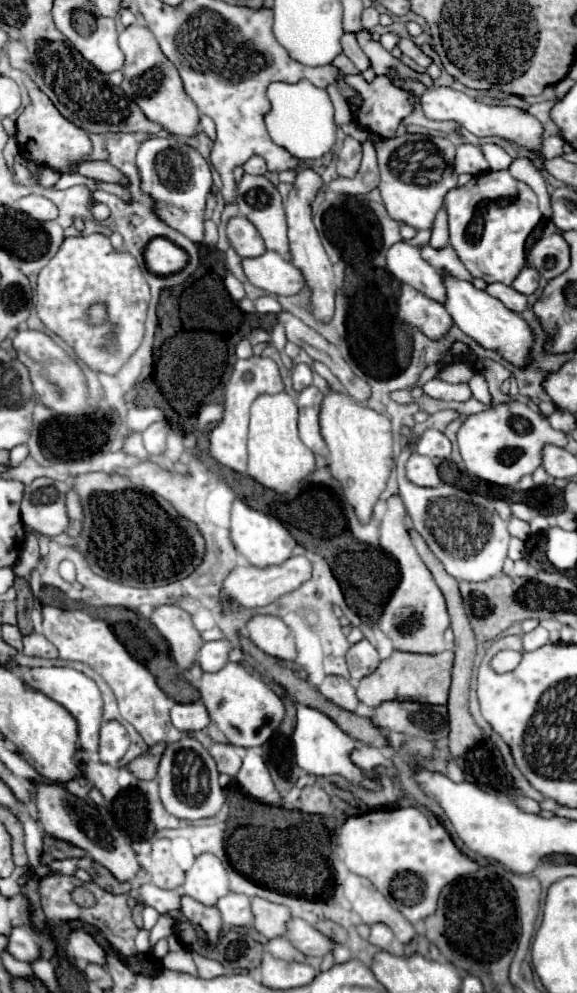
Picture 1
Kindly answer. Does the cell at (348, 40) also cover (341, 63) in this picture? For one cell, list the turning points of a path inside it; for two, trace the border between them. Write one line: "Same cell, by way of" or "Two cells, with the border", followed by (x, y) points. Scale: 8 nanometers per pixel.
Two cells, with the border (343, 53), (344, 55), (346, 55), (348, 59), (350, 59), (352, 63), (354, 63), (354, 65), (361, 72)

